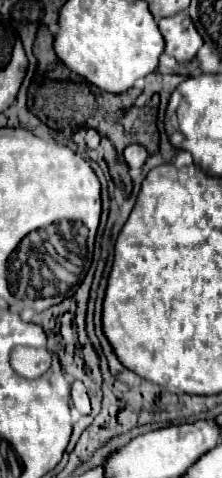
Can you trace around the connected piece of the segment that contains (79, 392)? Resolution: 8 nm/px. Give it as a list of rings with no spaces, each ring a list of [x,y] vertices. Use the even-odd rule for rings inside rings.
[[[74,381],[70,385],[70,397],[72,397],[72,403],[78,409],[78,413],[82,413],[82,415],[90,413],[90,399],[88,399],[86,387],[80,381]]]

